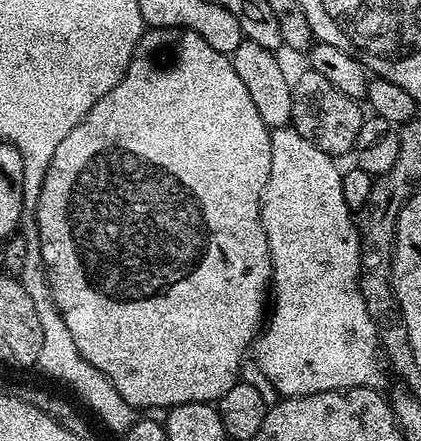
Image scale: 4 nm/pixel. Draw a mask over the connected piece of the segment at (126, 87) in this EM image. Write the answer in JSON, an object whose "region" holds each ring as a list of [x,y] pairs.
{"region":[[[148,28],[136,43],[135,56],[128,65],[127,73],[73,127],[69,135],[65,135],[54,151],[41,187],[39,208],[35,211],[41,258],[52,299],[64,317],[69,334],[73,335],[77,351],[108,377],[125,403],[132,405],[136,411],[145,411],[149,407],[169,410],[175,405],[198,401],[215,403],[240,380],[241,366],[245,361],[243,352],[252,348],[264,324],[265,302],[271,285],[271,252],[261,219],[261,195],[269,179],[270,166],[271,130],[261,115],[257,115],[253,98],[237,76],[230,56],[213,51],[201,35],[188,29]]]}

